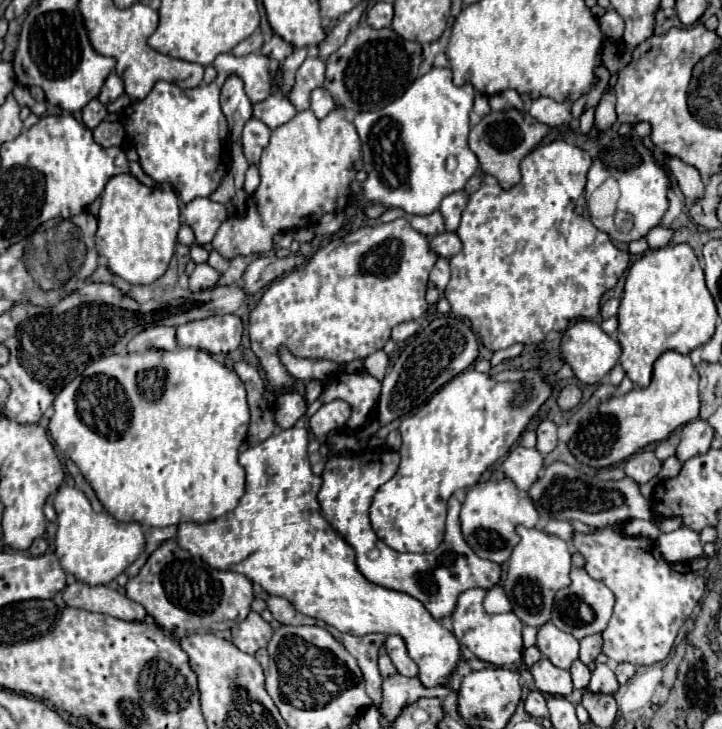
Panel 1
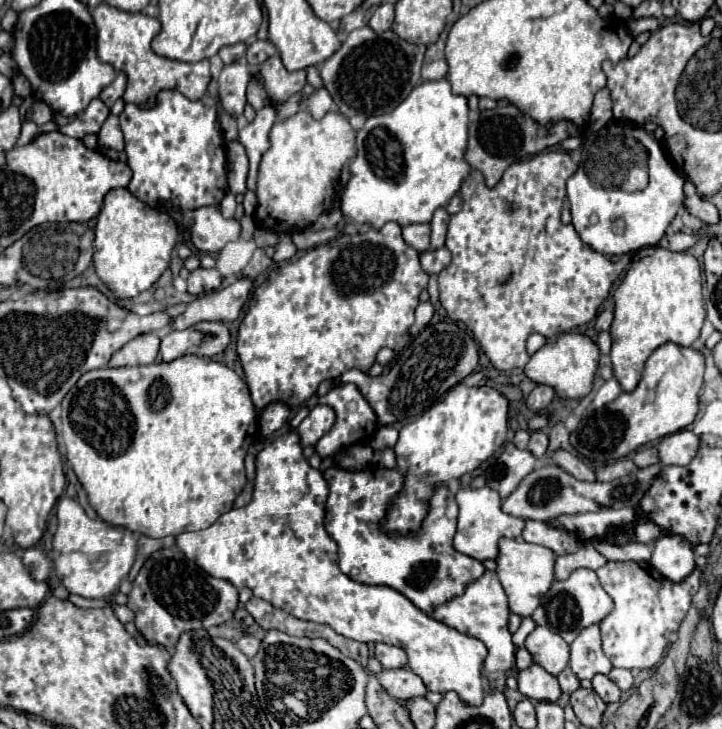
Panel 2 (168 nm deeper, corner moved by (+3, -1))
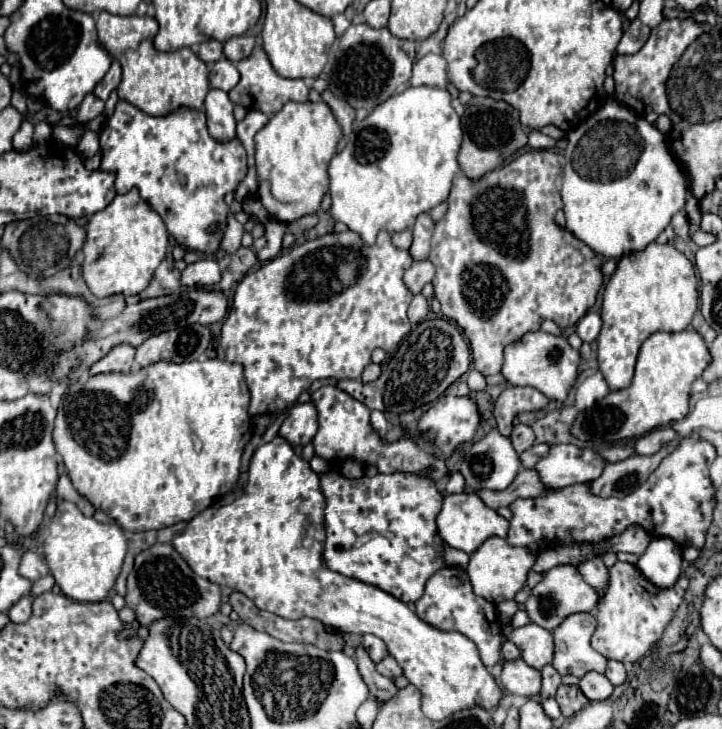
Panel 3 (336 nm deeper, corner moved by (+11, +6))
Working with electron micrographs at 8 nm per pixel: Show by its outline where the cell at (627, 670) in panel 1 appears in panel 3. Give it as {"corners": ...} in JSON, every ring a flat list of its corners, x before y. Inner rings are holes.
{"corners":[[609,660,607,670,605,670,605,676,609,678,609,682,611,682,613,686,619,686,619,684,623,684,625,678,627,678,625,666,623,666,621,662,617,662,617,660]]}

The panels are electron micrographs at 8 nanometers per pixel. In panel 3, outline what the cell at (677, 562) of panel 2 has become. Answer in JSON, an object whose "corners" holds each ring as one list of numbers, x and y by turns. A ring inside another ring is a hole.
{"corners":[[653,538,645,554,639,556,639,572,659,588,671,588,681,574,681,546,671,538]]}

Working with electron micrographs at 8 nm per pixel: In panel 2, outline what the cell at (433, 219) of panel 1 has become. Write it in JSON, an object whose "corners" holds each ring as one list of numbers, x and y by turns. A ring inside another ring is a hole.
{"corners":[[413,223,403,227,403,239,417,251,425,251,431,245,431,227,429,223]]}

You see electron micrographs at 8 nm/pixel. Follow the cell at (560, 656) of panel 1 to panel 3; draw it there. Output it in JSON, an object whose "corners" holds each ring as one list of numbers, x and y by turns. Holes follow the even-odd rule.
{"corners":[[537,624,515,628,509,640,521,650,521,658,535,670,553,662,553,634]]}

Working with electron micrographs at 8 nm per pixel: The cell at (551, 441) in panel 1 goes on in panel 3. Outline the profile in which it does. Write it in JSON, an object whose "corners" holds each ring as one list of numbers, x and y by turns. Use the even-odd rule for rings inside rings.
{"corners":[[517,424,517,426,513,428,509,440,511,440,513,448,521,454,521,452,525,452,527,448,533,446,533,442,535,442,535,434,533,434,533,430,531,430,527,424]]}

